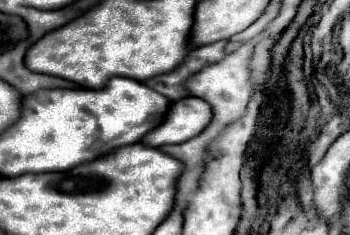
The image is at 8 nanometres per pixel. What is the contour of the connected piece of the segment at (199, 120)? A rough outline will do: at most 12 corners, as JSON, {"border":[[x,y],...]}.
{"border":[[197,97],[171,101],[143,145],[183,143],[211,121]]}

